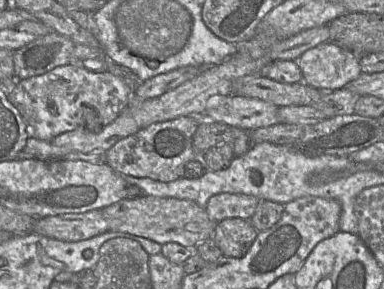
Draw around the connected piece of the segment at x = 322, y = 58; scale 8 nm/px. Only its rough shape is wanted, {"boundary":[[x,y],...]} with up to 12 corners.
{"boundary":[[328,41],[304,52],[303,81],[322,92],[362,73],[356,55]]}

